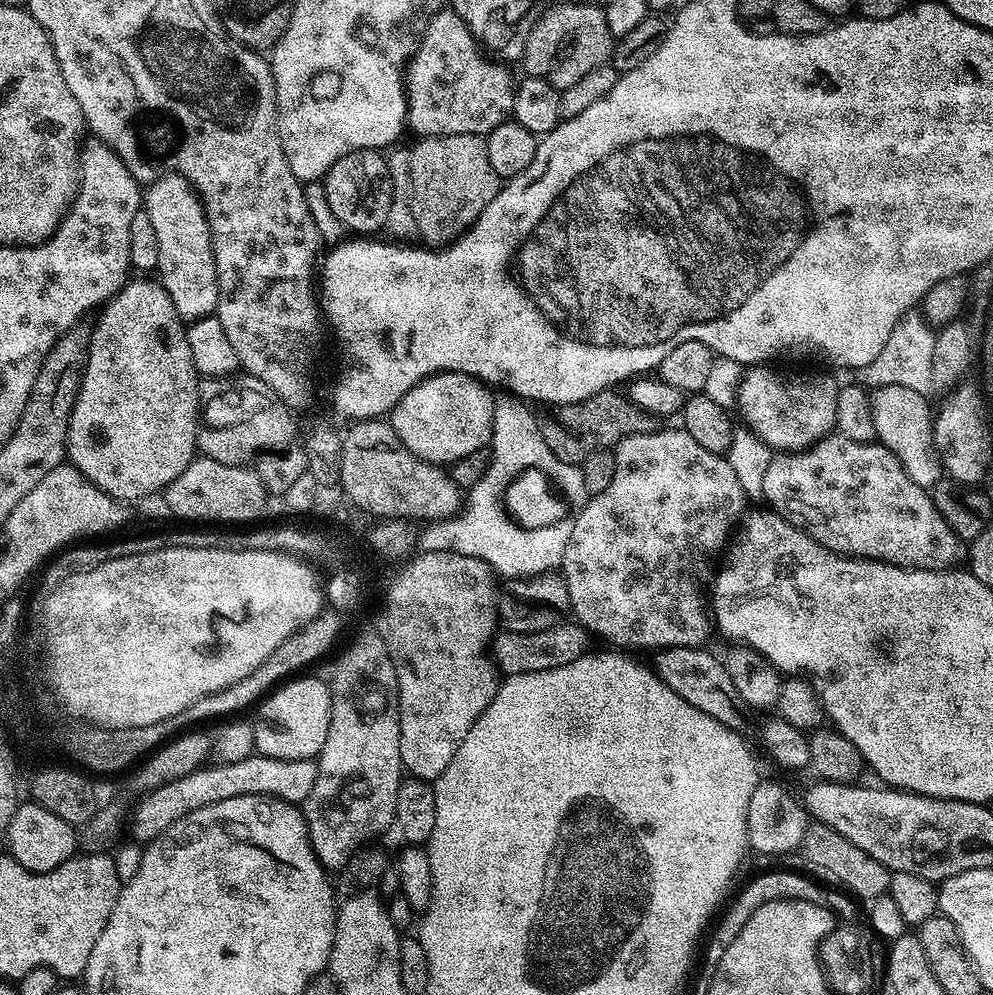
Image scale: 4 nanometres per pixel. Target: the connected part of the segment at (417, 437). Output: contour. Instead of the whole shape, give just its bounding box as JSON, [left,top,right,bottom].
[390,372,498,466]

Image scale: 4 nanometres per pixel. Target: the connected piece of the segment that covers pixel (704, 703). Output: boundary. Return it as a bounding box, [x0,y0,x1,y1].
[655,646,748,734]

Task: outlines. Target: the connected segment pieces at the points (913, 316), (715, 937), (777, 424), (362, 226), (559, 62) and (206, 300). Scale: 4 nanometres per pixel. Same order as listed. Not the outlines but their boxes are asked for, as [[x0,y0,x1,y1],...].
[[859,311,936,395],[704,872,853,974],[738,366,838,452],[322,148,392,234],[522,4,614,90],[142,176,220,322]]

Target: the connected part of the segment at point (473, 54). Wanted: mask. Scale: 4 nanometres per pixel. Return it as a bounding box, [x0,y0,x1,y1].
[406,10,514,137]

